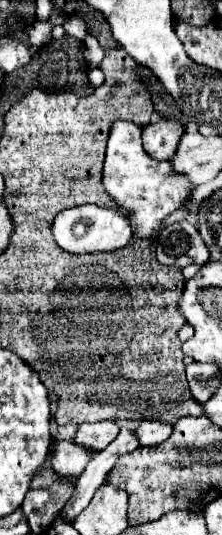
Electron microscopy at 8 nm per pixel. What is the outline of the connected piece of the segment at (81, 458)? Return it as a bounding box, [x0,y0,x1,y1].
[47,441,91,475]

